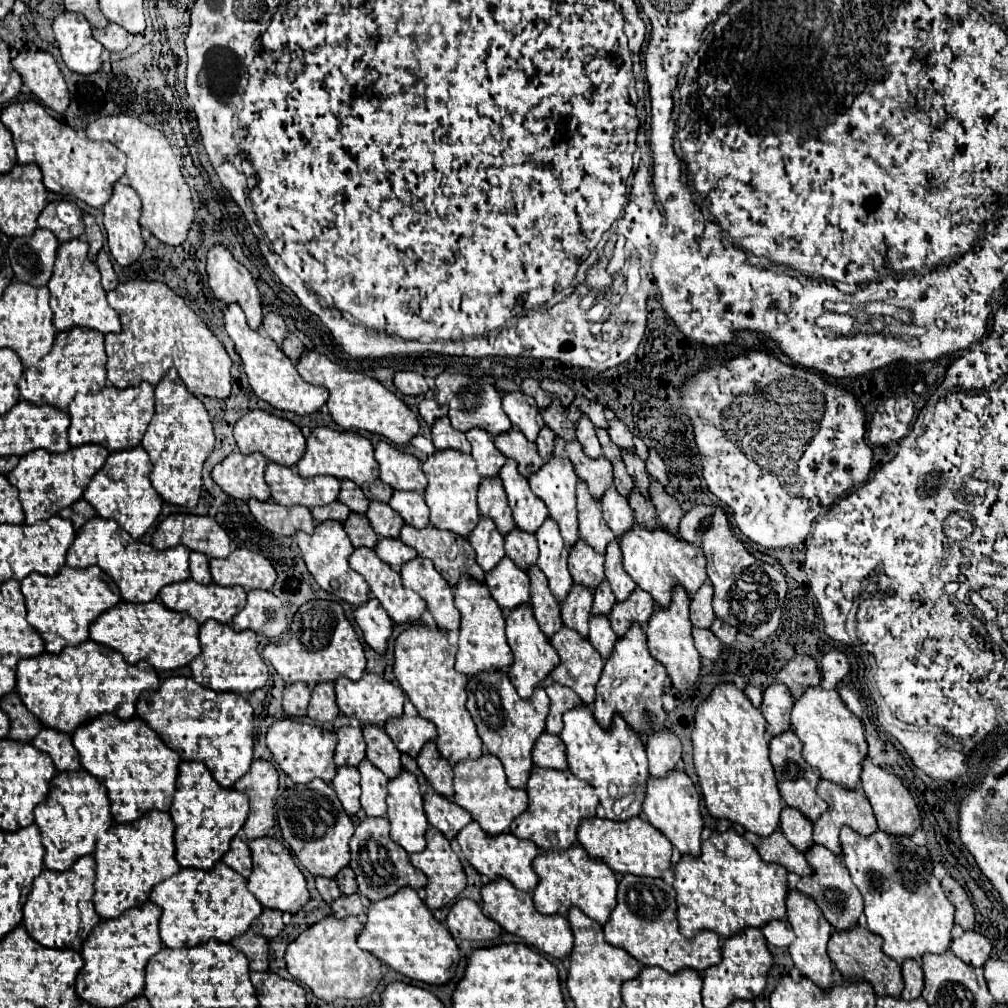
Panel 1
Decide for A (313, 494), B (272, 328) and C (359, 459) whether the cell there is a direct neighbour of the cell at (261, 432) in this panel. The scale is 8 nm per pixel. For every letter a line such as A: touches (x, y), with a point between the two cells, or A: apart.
A: touches (280, 464)
B: apart
C: touches (304, 454)

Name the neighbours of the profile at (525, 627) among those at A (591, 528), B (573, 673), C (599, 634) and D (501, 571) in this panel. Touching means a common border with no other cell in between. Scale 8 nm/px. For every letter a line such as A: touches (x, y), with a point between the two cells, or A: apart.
A: apart
B: touches (559, 659)
C: apart
D: touches (518, 608)

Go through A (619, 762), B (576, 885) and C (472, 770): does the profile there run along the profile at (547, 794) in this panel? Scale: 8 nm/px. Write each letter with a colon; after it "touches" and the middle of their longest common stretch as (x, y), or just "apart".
A: touches (585, 782)
B: touches (558, 850)
C: touches (523, 811)

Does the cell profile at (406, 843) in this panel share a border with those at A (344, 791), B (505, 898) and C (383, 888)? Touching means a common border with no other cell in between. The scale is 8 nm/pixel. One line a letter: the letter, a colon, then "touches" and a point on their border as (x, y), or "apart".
A: apart
B: apart
C: touches (391, 837)

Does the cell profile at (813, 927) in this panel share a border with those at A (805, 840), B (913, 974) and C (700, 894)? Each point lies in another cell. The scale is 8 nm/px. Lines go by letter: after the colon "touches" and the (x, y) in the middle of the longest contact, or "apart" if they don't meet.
A: apart
B: apart
C: touches (786, 904)

